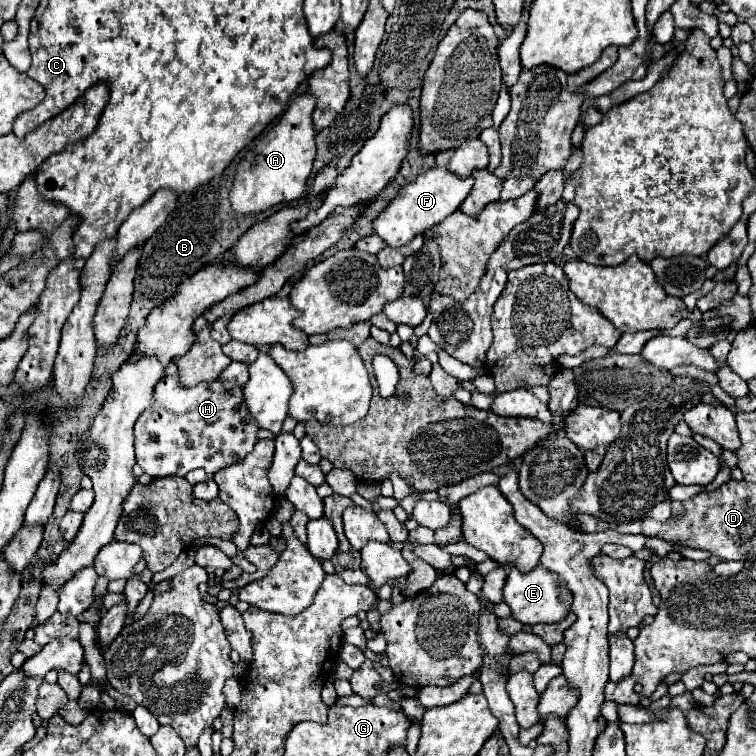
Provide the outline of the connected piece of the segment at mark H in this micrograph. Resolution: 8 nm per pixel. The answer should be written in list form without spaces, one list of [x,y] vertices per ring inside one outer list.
[[[179,374],[165,376],[155,386],[155,404],[149,406],[135,422],[135,456],[137,464],[145,470],[145,474],[153,478],[163,476],[185,476],[195,468],[203,468],[207,474],[215,474],[231,464],[237,464],[247,456],[255,442],[259,424],[255,424],[251,412],[247,412],[247,404],[243,404],[243,386],[227,390],[219,378],[211,382],[197,384],[187,388],[181,384]]]

